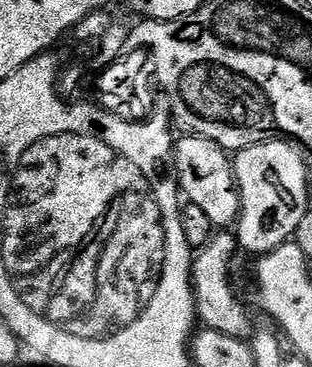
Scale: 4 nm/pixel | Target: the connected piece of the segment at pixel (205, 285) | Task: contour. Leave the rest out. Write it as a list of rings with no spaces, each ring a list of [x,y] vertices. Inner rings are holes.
[[[218,231],[214,238],[202,249],[202,254],[192,261],[192,276],[194,279],[194,302],[198,305],[198,318],[201,324],[212,331],[220,331],[224,335],[249,338],[251,310],[242,306],[240,298],[234,294],[230,286],[230,256],[239,252],[240,246],[235,234],[230,231]]]

